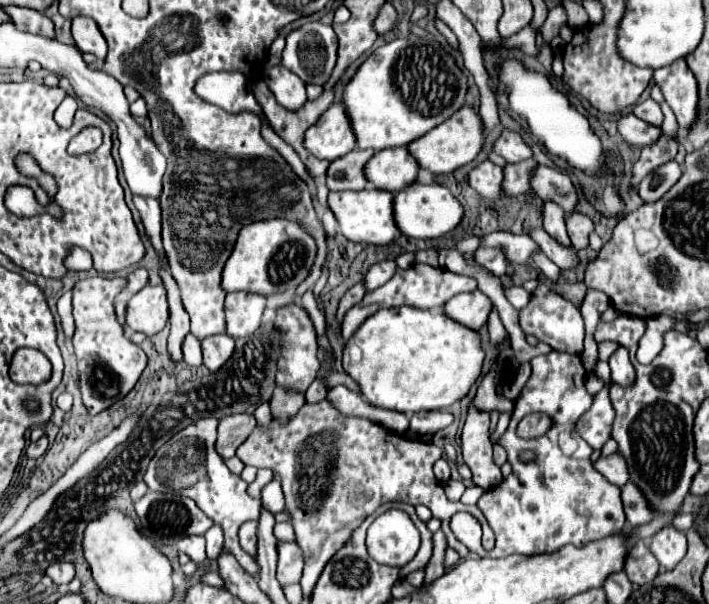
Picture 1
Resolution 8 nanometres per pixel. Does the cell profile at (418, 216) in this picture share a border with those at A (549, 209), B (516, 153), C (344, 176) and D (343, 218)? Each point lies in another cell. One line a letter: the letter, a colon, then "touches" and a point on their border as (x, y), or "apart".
A: apart
B: apart
C: apart
D: touches (392, 215)

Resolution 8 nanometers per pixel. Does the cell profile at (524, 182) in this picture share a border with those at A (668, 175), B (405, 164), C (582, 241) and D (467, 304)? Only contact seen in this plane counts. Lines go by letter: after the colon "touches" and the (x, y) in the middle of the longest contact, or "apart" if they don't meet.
A: apart
B: apart
C: apart
D: apart

